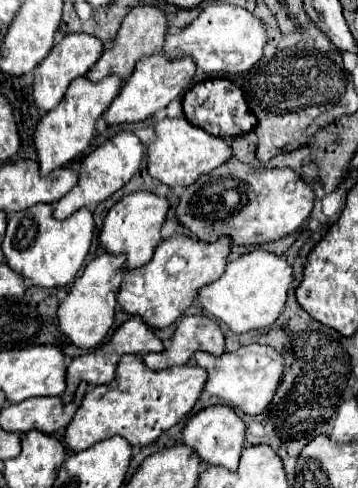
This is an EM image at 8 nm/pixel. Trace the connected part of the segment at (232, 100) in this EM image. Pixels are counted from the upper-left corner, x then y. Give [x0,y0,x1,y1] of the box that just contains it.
[184,79,256,137]

